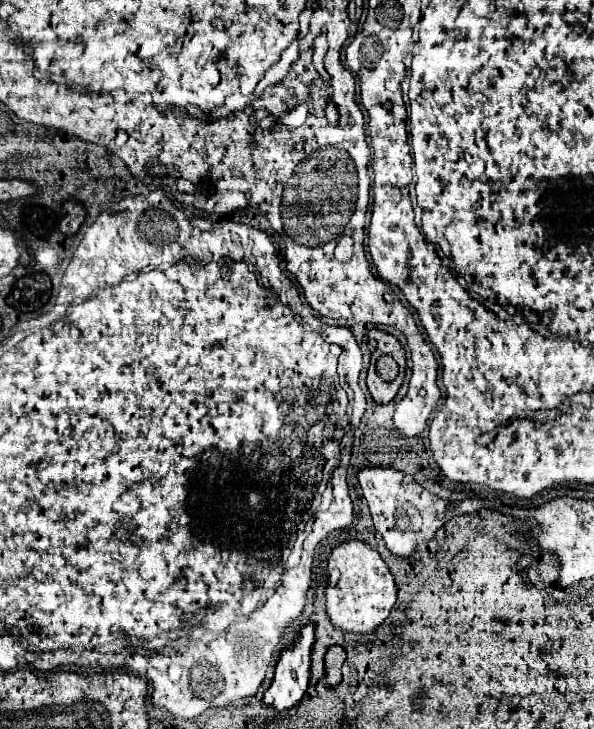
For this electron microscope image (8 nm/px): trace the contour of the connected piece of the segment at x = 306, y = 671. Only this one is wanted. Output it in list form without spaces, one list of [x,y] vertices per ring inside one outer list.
[[[314,624],[300,630],[294,646],[286,648],[276,664],[274,680],[264,692],[264,704],[276,712],[290,710],[302,700],[310,678],[310,648],[314,644]]]

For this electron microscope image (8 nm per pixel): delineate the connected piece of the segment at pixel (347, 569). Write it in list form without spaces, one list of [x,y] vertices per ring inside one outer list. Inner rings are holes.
[[[346,542],[338,546],[330,560],[328,568],[340,570],[340,582],[334,588],[326,590],[326,614],[328,620],[342,632],[350,634],[368,634],[374,632],[390,614],[390,608],[396,602],[394,578],[380,558],[380,554],[364,542]]]

